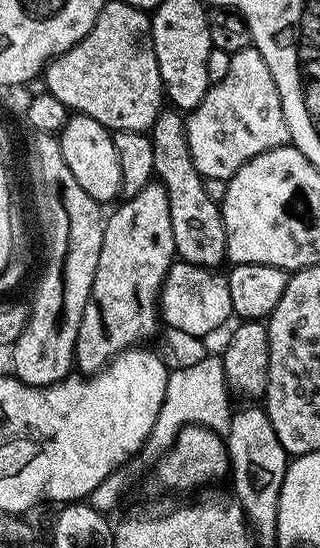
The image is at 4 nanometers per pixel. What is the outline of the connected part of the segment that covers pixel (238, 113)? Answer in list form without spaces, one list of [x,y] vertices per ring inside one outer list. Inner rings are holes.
[[[250,45],[232,52],[231,69],[227,69],[223,81],[210,86],[196,109],[188,112],[185,132],[195,169],[209,181],[228,181],[259,153],[290,142],[275,77],[271,77],[271,69],[267,69],[267,61],[263,61],[256,47]]]

